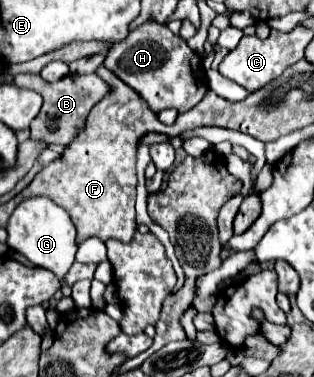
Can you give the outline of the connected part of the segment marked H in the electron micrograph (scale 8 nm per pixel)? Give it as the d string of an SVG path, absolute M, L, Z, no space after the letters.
M144 21L140 27L128 33L128 39L116 43L108 51L104 67L108 67L126 85L130 85L154 113L160 113L168 107L184 113L192 109L208 91L206 75L198 55L192 53L180 35L172 33L166 25L156 21Z

